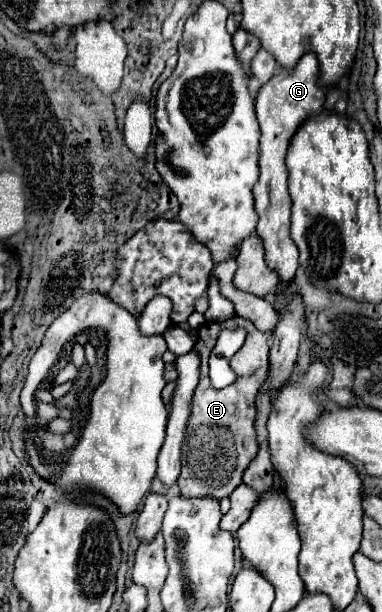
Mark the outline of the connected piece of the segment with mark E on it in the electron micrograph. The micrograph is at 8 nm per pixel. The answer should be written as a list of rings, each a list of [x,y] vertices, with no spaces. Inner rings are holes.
[[[234,316],[226,322],[204,322],[198,330],[198,352],[200,352],[200,382],[192,400],[192,416],[186,428],[186,440],[182,448],[182,474],[178,478],[182,496],[212,496],[216,500],[230,496],[236,484],[242,482],[242,474],[258,452],[254,418],[254,398],[268,378],[268,352],[272,344],[270,332],[260,332],[250,320]],[[224,328],[246,328],[248,330],[248,362],[244,362],[244,382],[234,382],[222,390],[212,388],[208,380],[208,358],[216,344],[218,332]]]

